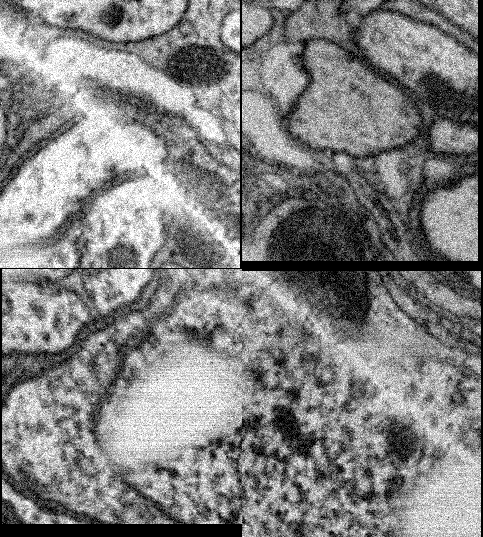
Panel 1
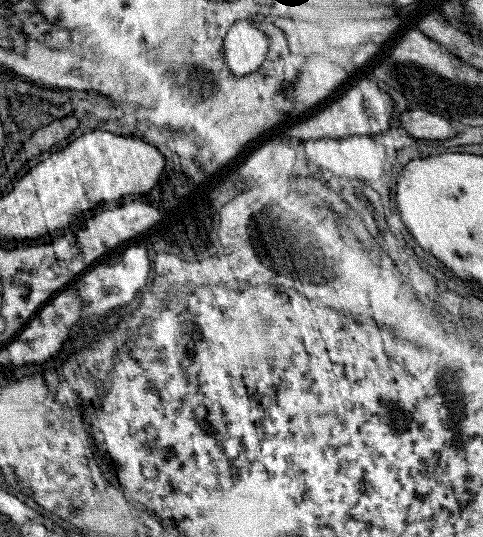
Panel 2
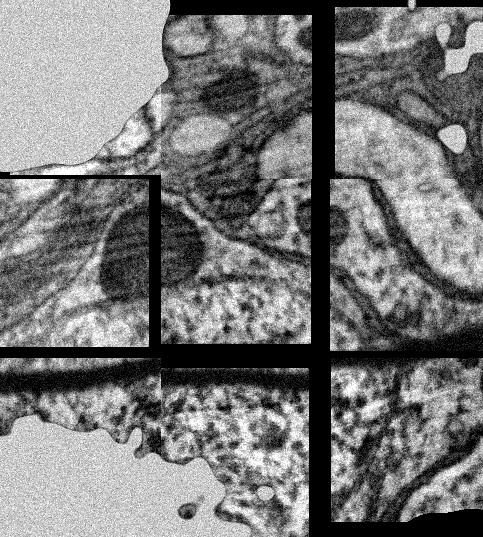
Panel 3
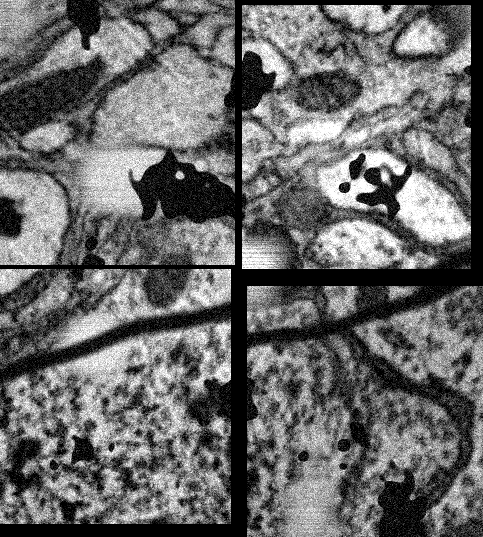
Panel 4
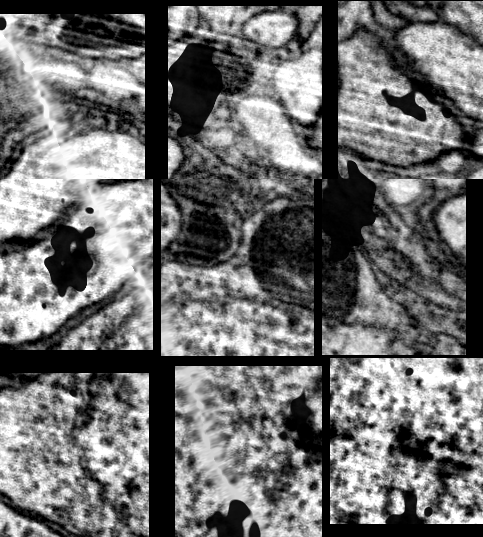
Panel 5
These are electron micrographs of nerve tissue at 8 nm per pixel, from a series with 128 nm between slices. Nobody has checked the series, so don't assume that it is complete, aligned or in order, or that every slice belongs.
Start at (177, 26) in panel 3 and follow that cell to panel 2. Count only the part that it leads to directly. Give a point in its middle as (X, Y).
(245, 47)

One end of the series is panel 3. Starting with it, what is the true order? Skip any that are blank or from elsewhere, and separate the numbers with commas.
3, 5, 1, 2, 4

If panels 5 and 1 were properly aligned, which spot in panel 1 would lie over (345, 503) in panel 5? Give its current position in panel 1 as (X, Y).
(322, 511)

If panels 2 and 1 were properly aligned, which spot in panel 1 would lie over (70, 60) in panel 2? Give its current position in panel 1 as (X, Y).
(78, 62)

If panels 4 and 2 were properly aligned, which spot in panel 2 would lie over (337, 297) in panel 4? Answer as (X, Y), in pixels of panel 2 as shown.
(136, 256)

